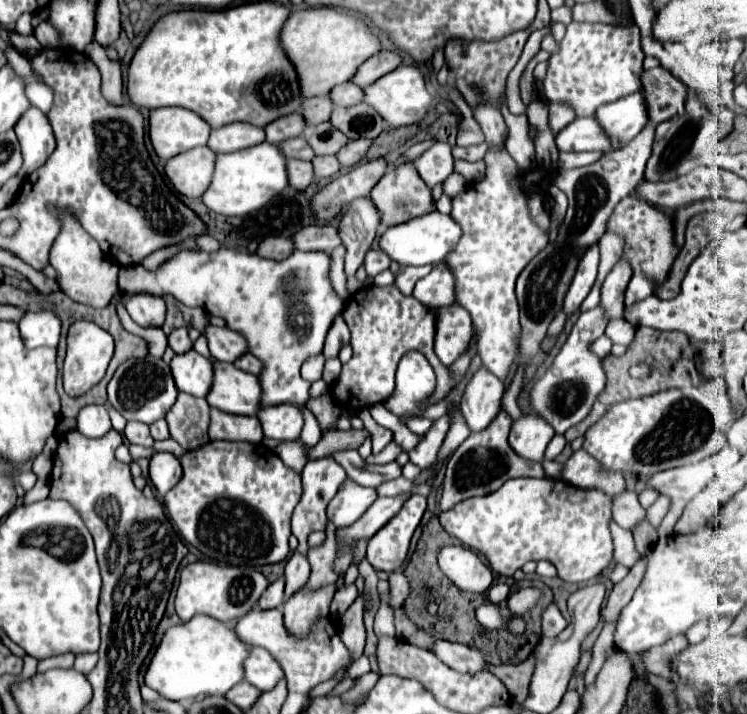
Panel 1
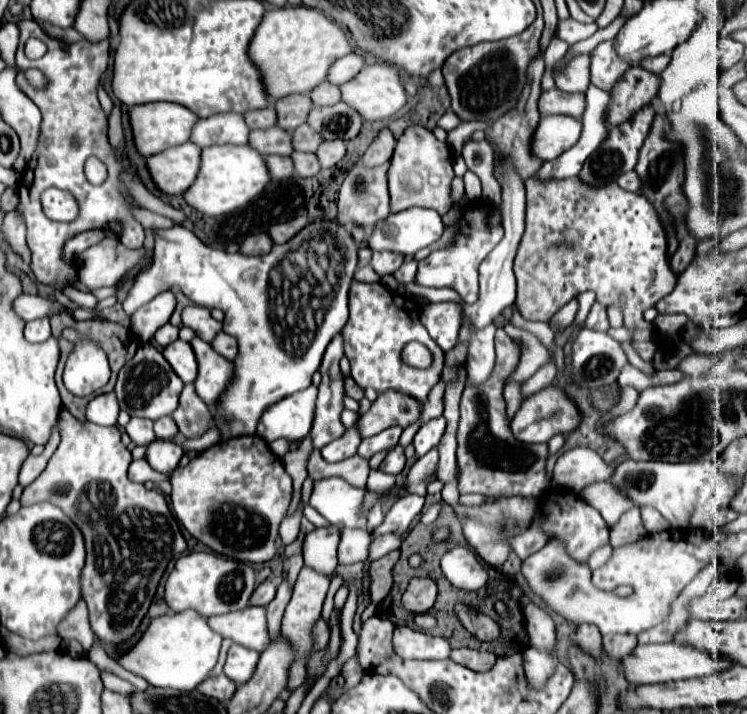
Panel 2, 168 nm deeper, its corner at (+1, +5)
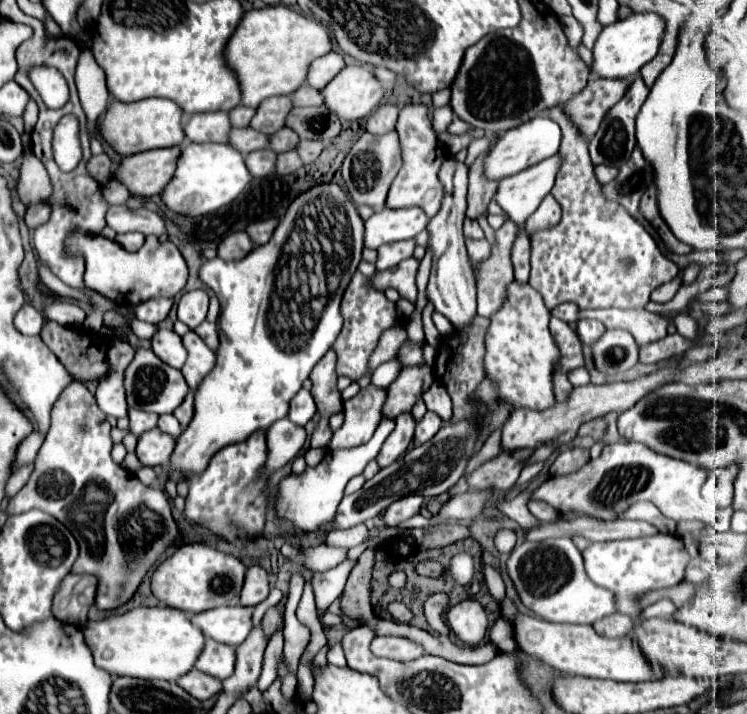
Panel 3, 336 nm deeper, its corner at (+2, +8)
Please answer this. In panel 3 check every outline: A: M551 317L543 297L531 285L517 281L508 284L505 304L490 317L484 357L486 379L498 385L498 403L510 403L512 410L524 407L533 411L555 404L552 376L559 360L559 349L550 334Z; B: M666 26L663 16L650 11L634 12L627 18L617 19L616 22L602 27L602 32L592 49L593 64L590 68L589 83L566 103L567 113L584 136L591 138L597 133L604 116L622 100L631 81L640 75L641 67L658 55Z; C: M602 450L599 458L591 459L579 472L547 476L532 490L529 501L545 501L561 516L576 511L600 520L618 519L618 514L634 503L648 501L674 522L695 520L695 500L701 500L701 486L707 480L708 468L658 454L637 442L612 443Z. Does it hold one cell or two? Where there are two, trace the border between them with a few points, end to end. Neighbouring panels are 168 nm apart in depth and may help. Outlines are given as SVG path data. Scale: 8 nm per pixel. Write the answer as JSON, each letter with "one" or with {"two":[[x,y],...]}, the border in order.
{"A":"one","B":{"two":[[591,76],[623,77],[630,81]]},"C":"one"}

